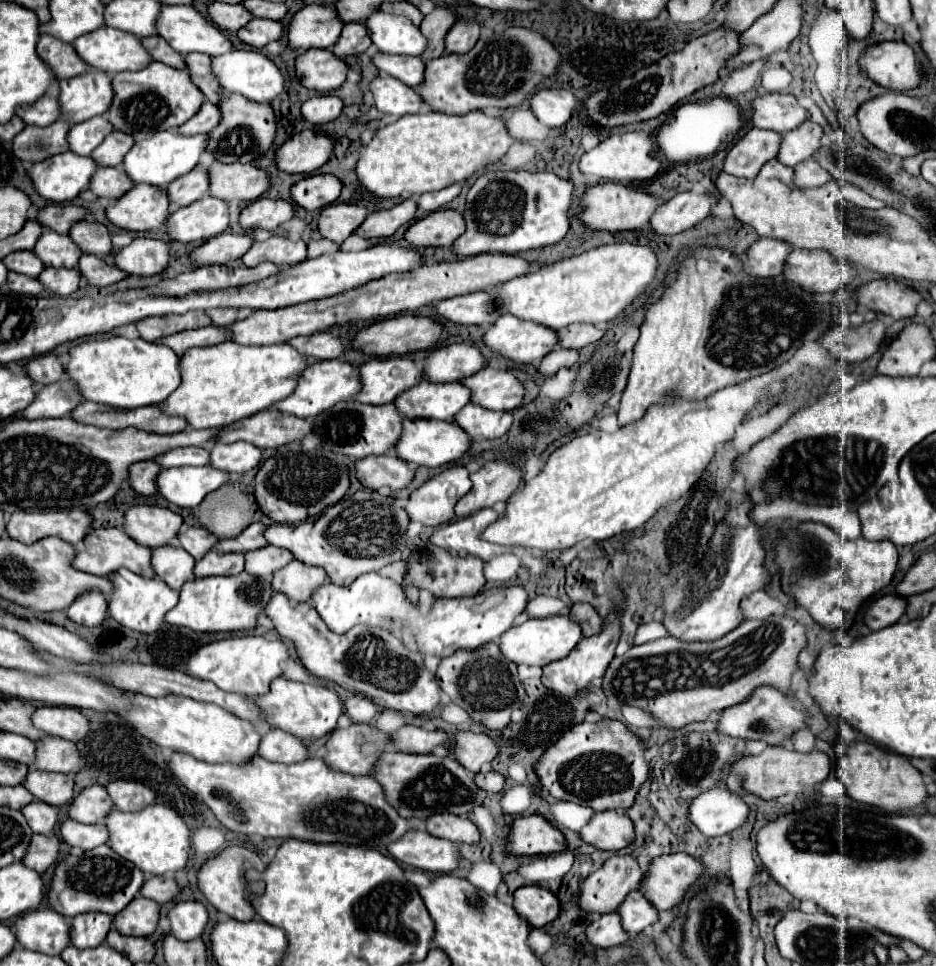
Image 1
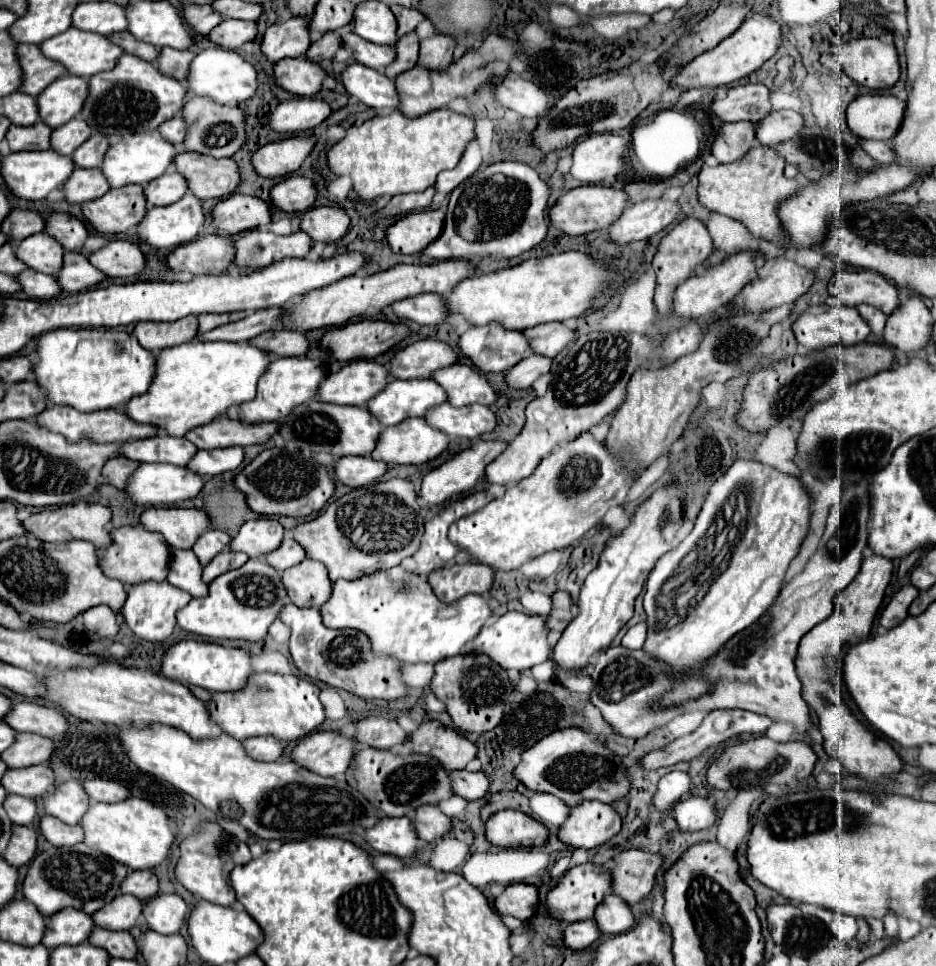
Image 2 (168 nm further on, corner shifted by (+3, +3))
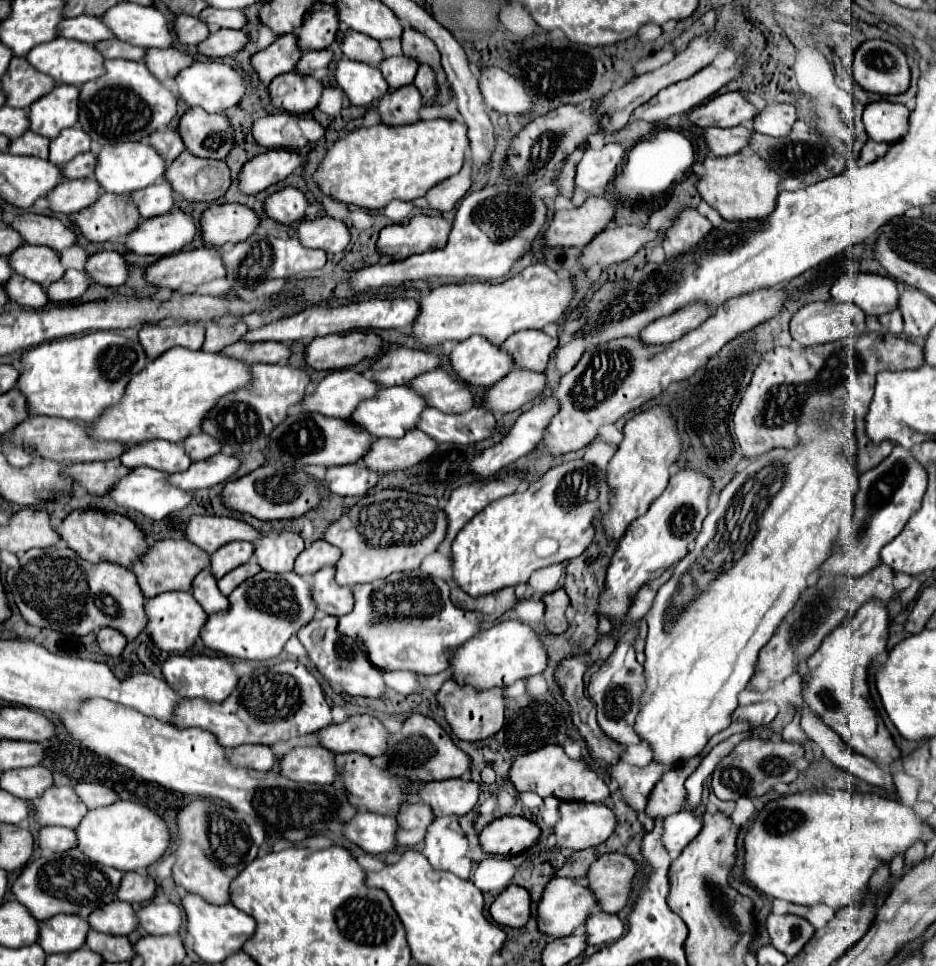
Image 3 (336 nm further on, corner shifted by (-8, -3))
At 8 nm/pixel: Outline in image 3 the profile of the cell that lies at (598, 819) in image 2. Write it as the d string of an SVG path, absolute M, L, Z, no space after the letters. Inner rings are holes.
M561 802L561 818L555 826L557 846L563 850L585 850L603 844L617 826L617 818L605 804Z

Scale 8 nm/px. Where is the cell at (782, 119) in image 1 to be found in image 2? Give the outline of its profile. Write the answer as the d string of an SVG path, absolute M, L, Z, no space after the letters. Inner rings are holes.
M742 84L728 88L724 98L714 98L710 110L722 122L748 120L758 124L770 112L768 88L764 84Z

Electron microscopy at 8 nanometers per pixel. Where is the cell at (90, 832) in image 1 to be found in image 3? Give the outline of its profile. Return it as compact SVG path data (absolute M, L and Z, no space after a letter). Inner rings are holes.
M43 826L39 832L39 846L49 848L53 852L65 852L77 846L75 830L69 830L63 826Z

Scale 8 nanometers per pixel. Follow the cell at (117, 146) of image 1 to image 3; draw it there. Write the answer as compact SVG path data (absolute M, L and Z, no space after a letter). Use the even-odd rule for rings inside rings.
M83 152L83 154L79 154L77 158L73 158L71 162L67 162L65 166L63 166L63 170L65 170L65 178L71 178L71 180L75 180L75 178L93 178L93 174L95 174L95 164L97 164L97 154L93 154L93 152Z

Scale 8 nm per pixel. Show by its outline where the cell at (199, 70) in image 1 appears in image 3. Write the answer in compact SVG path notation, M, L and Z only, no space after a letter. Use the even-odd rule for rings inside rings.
M177 48L147 50L147 56L145 56L147 68L149 68L149 70L153 72L153 76L155 76L161 84L165 84L165 86L169 86L169 84L175 80L175 76L177 76L183 68L191 66L193 62L195 62L195 60L193 60L191 54L181 52L181 50L177 50Z

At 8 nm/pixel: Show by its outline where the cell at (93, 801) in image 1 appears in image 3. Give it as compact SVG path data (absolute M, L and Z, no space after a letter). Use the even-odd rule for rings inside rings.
M51 786L45 790L45 794L39 798L39 804L35 808L37 820L41 826L67 826L77 828L83 816L89 812L89 808L81 802L81 798L75 794L71 786Z

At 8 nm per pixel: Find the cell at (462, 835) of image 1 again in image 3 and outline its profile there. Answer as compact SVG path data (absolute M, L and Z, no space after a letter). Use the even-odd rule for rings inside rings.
M411 804L397 814L397 820L401 820L401 830L397 832L397 842L407 848L415 848L423 842L427 828L433 824L435 814L431 806L427 804Z

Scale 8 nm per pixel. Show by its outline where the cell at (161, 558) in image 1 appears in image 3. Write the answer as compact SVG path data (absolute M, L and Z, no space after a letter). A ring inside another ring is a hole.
M209 566L203 568L203 570L195 576L191 588L193 588L191 592L193 592L195 600L203 606L203 610L207 610L207 614L227 610L229 602L227 602L227 598L217 590L217 580L213 578Z

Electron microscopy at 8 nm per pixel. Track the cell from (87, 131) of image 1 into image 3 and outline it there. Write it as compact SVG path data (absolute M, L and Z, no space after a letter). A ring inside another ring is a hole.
M79 126L65 128L55 140L51 140L49 160L57 166L65 166L69 160L73 160L81 152L87 152L89 148L91 148L89 134L85 134Z

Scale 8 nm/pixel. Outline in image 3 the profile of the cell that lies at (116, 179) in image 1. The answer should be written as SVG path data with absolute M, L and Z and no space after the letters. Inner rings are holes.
M81 178L81 180L65 180L53 194L47 198L51 200L51 210L61 214L75 214L83 208L91 206L99 198L101 186L93 178Z

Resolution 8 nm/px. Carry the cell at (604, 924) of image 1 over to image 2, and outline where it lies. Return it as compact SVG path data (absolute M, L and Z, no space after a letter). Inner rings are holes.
M594 920L574 922L574 924L568 924L564 928L564 944L572 950L588 948L598 936L600 936L600 930L596 928Z

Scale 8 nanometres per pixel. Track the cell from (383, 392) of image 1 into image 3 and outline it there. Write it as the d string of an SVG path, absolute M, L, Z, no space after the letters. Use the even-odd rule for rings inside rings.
M335 370L327 374L315 392L305 398L305 410L317 410L337 418L351 418L355 408L369 398L375 398L379 384L373 378L357 374L355 370Z

